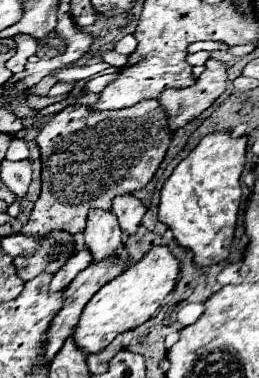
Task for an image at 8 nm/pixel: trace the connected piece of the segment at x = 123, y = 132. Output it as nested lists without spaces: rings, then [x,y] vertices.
[[[146,99],[116,111],[92,111],[88,105],[70,105],[48,121],[36,139],[42,151],[42,193],[21,233],[38,238],[52,229],[82,233],[90,209],[112,207],[116,195],[148,185],[160,167],[172,133],[158,99]]]

